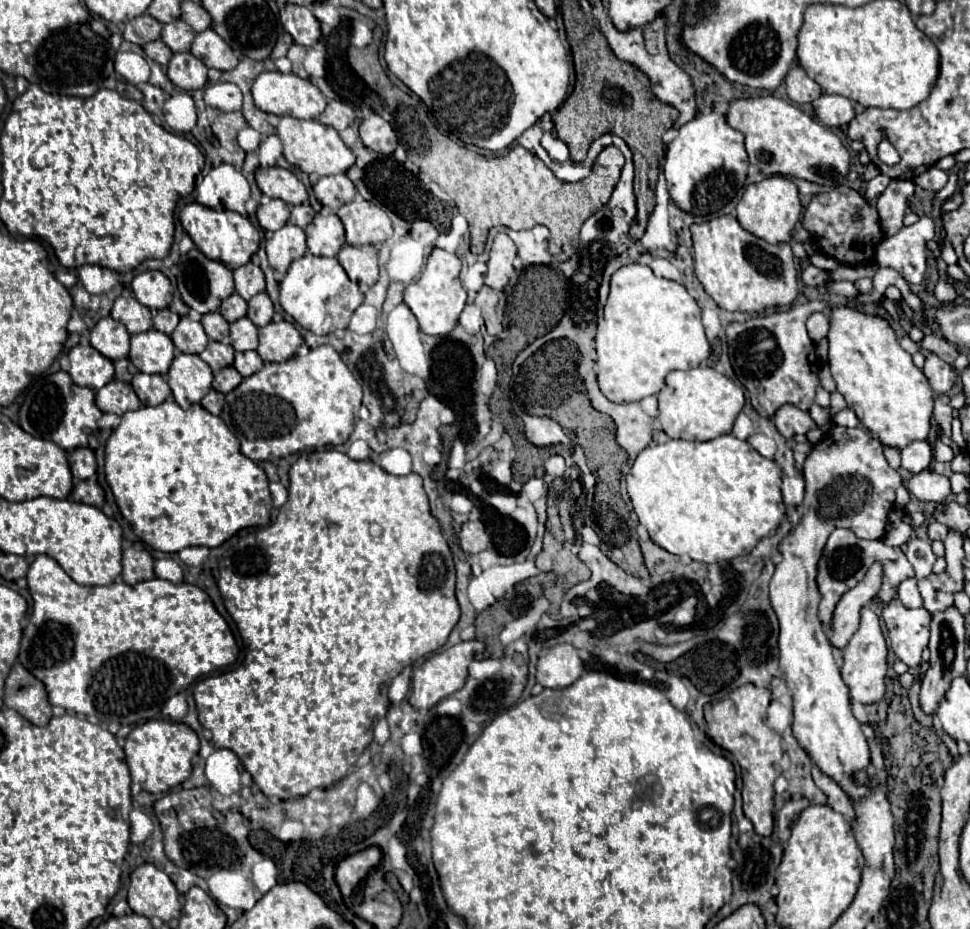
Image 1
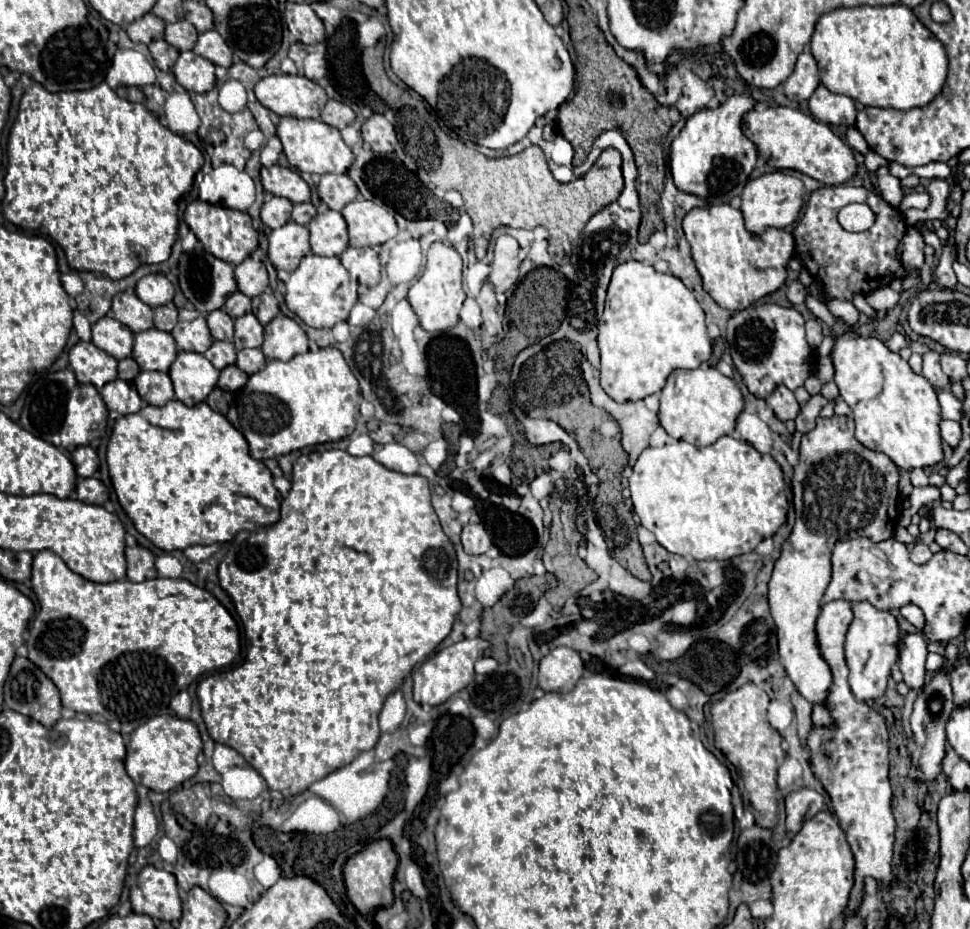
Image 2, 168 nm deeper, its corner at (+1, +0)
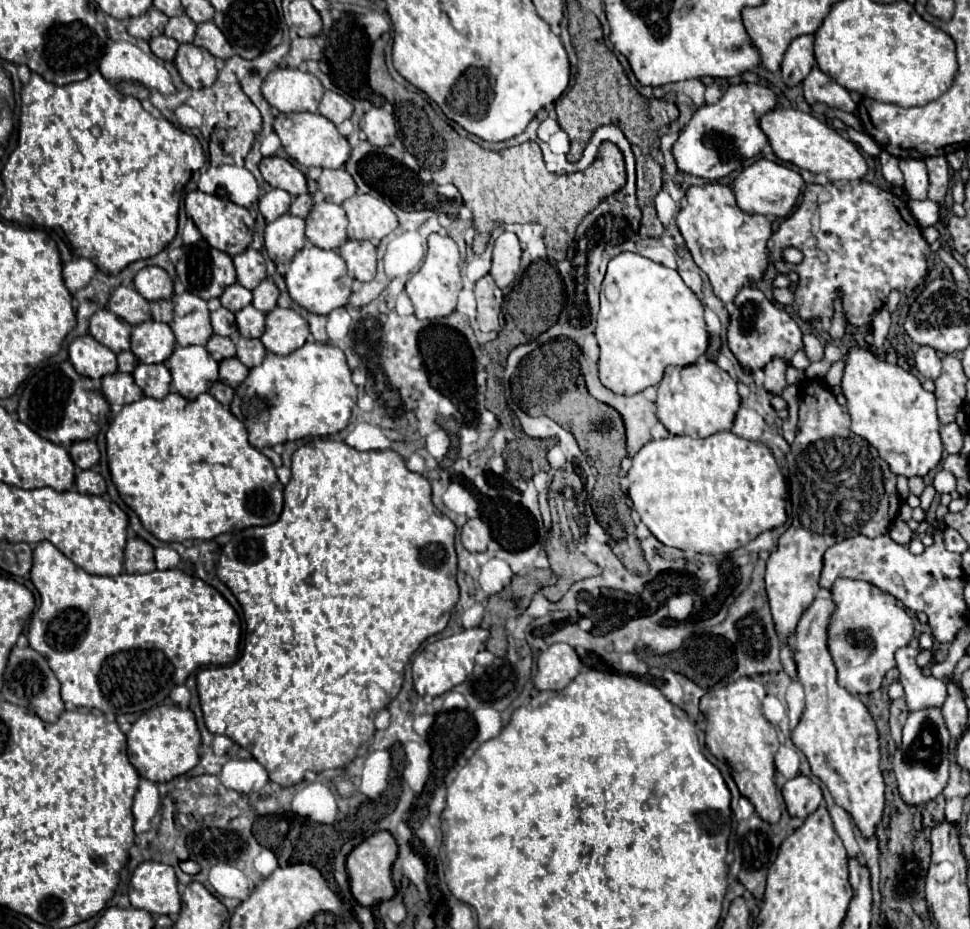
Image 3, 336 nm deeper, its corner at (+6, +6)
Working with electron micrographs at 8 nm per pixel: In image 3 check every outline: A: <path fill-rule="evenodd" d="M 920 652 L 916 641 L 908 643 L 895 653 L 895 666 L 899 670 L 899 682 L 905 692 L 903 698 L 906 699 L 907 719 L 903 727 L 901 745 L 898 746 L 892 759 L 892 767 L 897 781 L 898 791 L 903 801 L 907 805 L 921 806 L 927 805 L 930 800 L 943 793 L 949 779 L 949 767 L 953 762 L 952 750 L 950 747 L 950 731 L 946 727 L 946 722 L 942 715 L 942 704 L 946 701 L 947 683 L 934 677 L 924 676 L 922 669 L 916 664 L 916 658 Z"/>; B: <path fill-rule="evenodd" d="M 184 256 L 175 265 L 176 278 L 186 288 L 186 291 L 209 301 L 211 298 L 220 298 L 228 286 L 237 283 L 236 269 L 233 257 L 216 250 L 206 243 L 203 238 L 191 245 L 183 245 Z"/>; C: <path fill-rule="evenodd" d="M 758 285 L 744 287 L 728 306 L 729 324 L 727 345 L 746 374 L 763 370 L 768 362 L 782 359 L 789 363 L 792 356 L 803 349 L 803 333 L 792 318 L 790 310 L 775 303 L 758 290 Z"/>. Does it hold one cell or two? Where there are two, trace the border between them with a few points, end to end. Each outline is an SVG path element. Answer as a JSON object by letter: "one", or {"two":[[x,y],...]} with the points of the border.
{"A":{"two":[[940,707],[930,705],[909,712]]},"B":"one","C":"one"}

